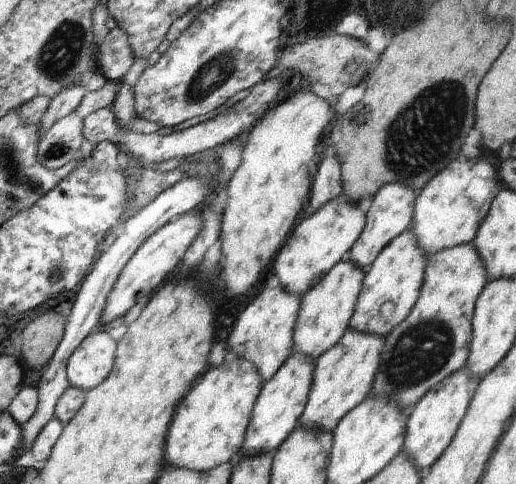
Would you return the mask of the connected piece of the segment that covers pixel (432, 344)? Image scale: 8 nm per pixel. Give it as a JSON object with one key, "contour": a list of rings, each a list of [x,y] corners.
{"contour":[[[472,242],[456,245],[428,256],[425,284],[421,290],[421,297],[414,306],[410,316],[392,333],[388,334],[385,352],[382,353],[381,370],[374,381],[372,395],[390,395],[403,408],[406,416],[414,412],[421,398],[436,384],[440,384],[444,377],[464,366],[468,362],[469,342],[473,338],[472,318],[477,297],[487,284],[487,274],[481,255]]]}

